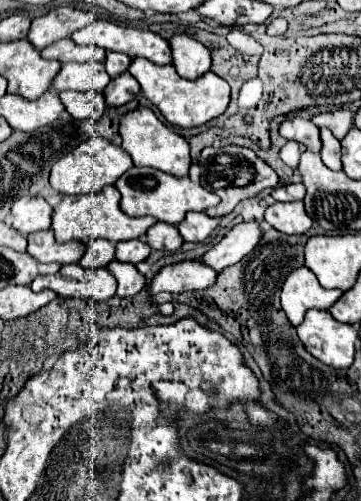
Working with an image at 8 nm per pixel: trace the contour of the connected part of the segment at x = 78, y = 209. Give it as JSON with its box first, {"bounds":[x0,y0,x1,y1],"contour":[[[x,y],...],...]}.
{"bounds":[53,186,155,242],"contour":[[[105,186],[103,190],[87,196],[65,196],[59,206],[53,208],[53,232],[57,242],[71,242],[71,240],[95,240],[105,238],[111,242],[133,240],[141,238],[149,226],[153,226],[155,218],[129,218],[119,208],[119,192],[115,186]]]}

